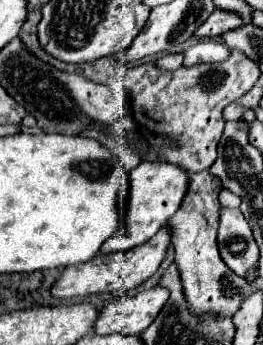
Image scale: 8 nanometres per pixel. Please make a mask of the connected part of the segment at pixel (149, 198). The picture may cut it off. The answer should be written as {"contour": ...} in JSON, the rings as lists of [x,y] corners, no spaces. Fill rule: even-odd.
{"contour":[[[164,160],[138,164],[134,170],[130,170],[130,196],[128,196],[128,206],[124,210],[126,212],[124,232],[122,232],[122,236],[120,236],[120,232],[116,232],[112,238],[108,238],[102,244],[100,252],[112,252],[112,250],[126,252],[134,246],[148,242],[170,220],[170,216],[180,208],[180,204],[188,192],[188,186],[190,186],[188,170],[178,164],[164,162]]]}

